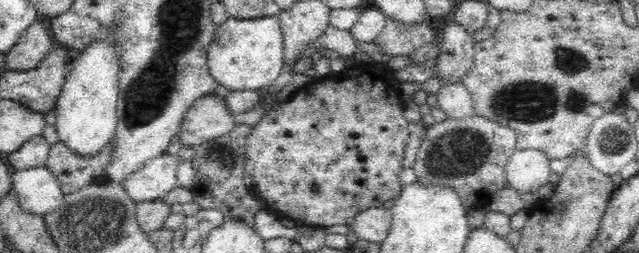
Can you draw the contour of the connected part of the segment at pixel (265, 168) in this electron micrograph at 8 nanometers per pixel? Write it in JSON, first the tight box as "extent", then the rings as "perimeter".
{"extent":[244,60,411,228],"perimeter":[[[353,60],[349,66],[340,73],[327,73],[319,78],[313,78],[295,90],[287,100],[268,109],[264,116],[254,125],[253,132],[247,136],[246,159],[244,174],[248,182],[255,188],[257,196],[263,198],[268,204],[268,210],[278,213],[279,216],[292,224],[301,224],[318,228],[325,228],[341,224],[351,228],[355,216],[367,208],[379,208],[388,200],[394,200],[399,196],[404,187],[399,180],[399,174],[404,165],[405,147],[411,136],[409,122],[403,115],[406,103],[399,93],[400,81],[395,79],[394,70],[389,67],[379,67],[376,62]]]}

